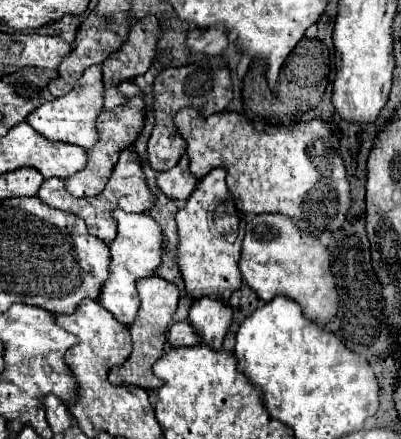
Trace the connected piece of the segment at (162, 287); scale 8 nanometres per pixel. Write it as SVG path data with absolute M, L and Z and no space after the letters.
M153 276L153 278L143 278L137 282L137 290L139 290L139 298L141 298L141 308L137 312L137 320L131 326L131 336L133 336L133 352L127 358L127 362L123 366L117 366L111 370L109 380L113 384L127 384L127 386L139 386L145 390L157 390L161 388L161 378L157 378L153 374L153 362L159 360L165 352L165 344L167 344L167 330L171 324L171 318L177 310L177 302L179 302L179 290L175 284Z

